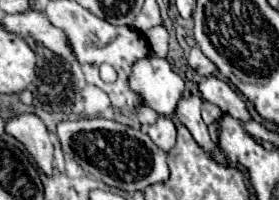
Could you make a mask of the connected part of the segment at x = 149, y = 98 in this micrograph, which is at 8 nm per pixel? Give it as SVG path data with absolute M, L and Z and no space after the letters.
M145 56L133 64L129 74L129 88L139 94L145 106L153 108L157 114L173 116L185 82L171 70L165 58Z

